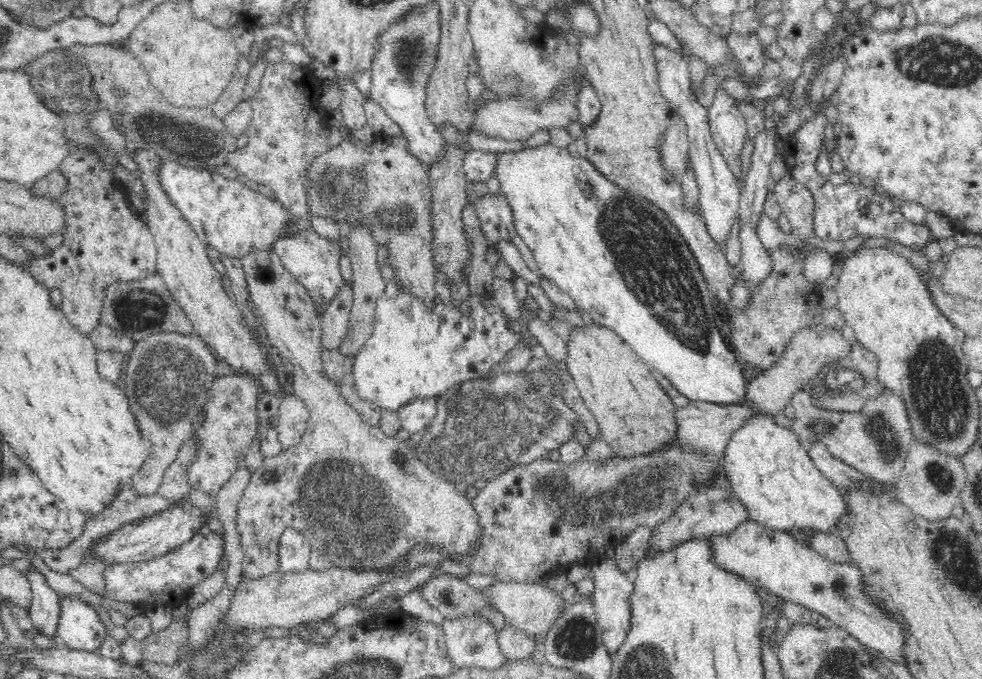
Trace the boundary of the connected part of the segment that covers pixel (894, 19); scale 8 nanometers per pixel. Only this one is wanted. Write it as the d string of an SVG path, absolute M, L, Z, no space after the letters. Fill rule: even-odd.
M900 3L890 9L878 11L868 26L878 34L886 34L902 28L911 29L919 24L917 20L913 7L909 3Z

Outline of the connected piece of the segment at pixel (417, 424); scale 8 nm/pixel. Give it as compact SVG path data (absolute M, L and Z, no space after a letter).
M423 397L399 408L401 428L411 434L432 426L436 413L437 397Z

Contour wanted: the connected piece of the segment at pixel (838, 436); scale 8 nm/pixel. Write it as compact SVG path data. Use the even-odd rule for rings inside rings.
M798 390L793 394L791 405L795 412L791 431L804 448L808 448L808 440L819 440L824 442L836 459L856 469L866 478L880 483L897 482L905 466L911 441L915 437L911 431L905 402L899 393L885 390L878 397L870 397L863 401L862 408L858 412L820 410L814 406L813 400L804 390ZM820 412L824 412L824 416Z

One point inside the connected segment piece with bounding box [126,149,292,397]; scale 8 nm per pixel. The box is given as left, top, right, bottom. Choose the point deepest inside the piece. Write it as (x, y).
(184, 262)

